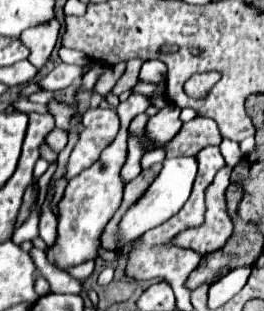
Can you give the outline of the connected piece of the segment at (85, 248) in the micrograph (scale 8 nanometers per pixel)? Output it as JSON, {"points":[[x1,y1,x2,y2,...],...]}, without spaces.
{"points":[[133,93,127,101,119,103,116,112,121,122,119,133,115,137,115,141,103,151,103,155,97,159,95,165,91,165,89,169,81,171,77,177,73,177,65,189,65,195,59,203,59,237,55,247,47,249,47,257,49,261,59,267,59,269,67,269,71,265,79,265,83,261,95,259,97,257,97,249,99,249,99,237,105,229,105,225,109,223,109,219,113,217,113,213,119,209,121,199,123,199,123,181,121,181,121,167,123,167,123,159,127,159,127,137,129,137,128,127,133,118,140,113,144,113,149,107,149,99,143,95]]}

